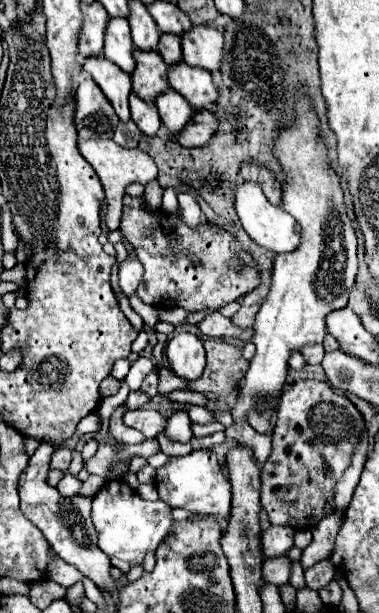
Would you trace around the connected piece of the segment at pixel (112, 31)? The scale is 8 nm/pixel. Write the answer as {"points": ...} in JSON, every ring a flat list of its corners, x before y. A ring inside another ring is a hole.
{"points":[[109,20,107,24,107,38,105,38,105,58,117,64,123,72,131,74,135,70,133,60,133,40,129,32,127,20]]}

